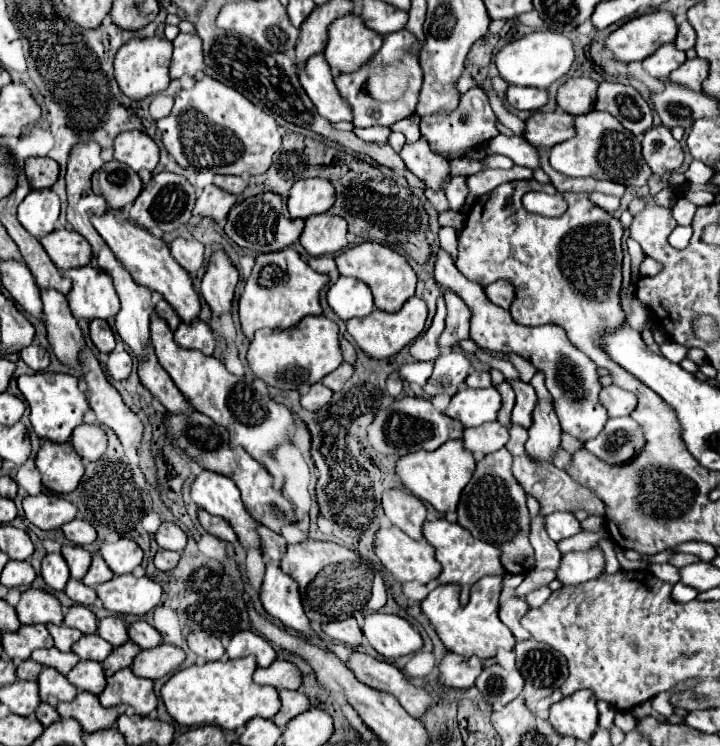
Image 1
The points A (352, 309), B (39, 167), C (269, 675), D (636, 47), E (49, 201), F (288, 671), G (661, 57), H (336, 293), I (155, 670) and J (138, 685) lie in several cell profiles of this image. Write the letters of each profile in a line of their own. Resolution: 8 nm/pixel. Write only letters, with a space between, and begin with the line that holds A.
A H
B
C F
D
E
G
I
J

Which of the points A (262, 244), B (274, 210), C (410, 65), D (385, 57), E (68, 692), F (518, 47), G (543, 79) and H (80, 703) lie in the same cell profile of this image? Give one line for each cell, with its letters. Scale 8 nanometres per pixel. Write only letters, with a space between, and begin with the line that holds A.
A B
C D
E
F G
H

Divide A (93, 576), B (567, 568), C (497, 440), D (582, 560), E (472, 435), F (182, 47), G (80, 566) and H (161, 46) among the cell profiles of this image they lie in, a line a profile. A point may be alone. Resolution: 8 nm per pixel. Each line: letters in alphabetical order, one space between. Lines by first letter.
A
B D
C E
F
G
H

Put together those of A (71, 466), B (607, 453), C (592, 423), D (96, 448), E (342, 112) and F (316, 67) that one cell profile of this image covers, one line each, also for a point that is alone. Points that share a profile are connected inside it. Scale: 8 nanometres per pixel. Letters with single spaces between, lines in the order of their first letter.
A
B
C
D
E F

